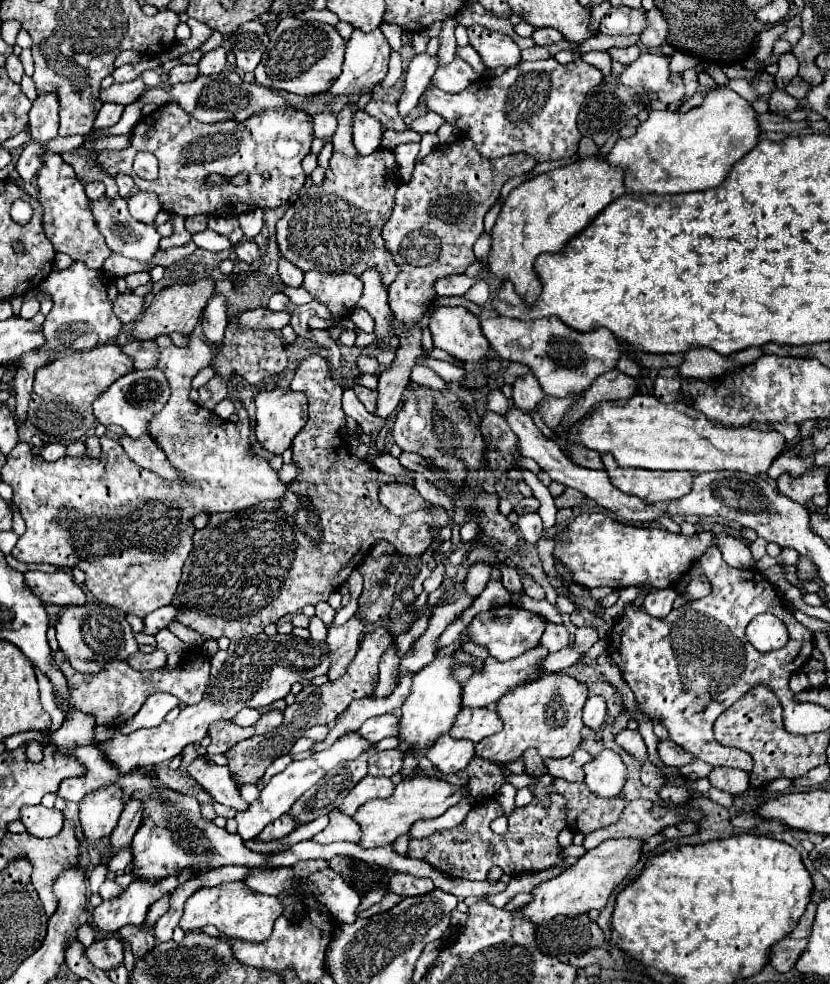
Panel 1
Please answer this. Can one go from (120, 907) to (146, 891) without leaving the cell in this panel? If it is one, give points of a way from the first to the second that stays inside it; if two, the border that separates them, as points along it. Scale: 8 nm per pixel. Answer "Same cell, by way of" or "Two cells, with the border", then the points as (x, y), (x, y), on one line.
Same cell, by way of (133, 901)

